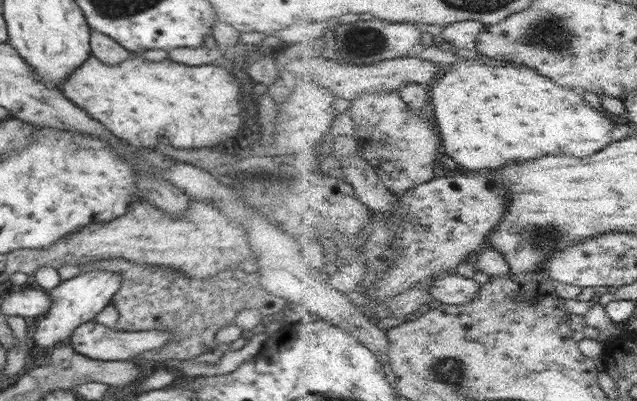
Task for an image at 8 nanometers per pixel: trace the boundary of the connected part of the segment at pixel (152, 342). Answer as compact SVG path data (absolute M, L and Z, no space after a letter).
M93 319L80 324L69 337L69 343L76 353L90 359L100 361L132 361L134 357L140 358L146 351L154 351L164 347L173 338L172 332L163 330L143 330L139 332L119 331L106 327Z

